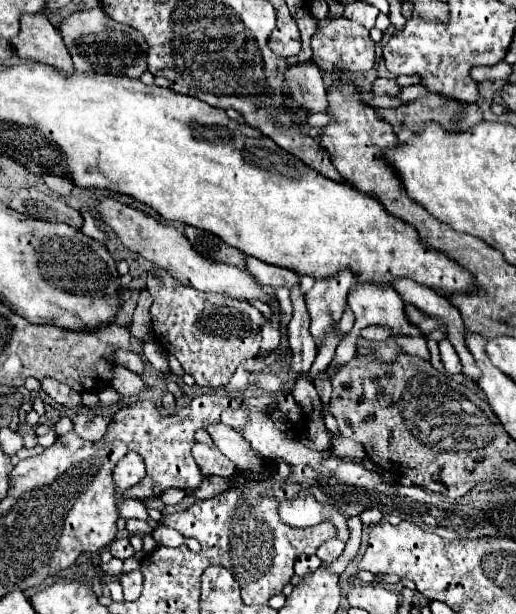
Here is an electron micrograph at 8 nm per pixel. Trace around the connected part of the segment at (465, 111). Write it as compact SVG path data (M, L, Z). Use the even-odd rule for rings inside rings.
M436 93L426 95L422 99L416 99L412 103L406 103L398 109L376 109L376 113L378 113L380 119L388 121L394 127L394 133L398 135L400 141L406 141L410 137L410 133L416 133L418 127L426 121L436 121L448 131L464 131L464 129L470 129L472 125L482 121L482 111L478 109L478 105L462 103L462 101L456 101L456 99L450 99L450 97L444 97L444 95L436 95Z

